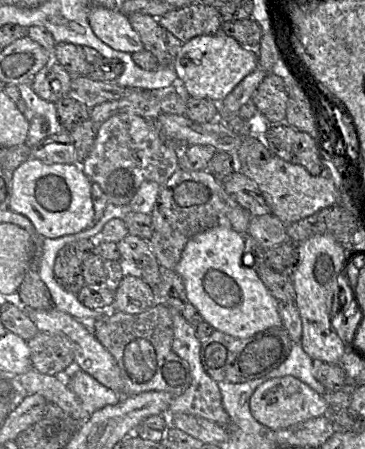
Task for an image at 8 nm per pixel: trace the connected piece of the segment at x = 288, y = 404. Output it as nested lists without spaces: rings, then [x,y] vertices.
[[[293,376],[268,380],[250,397],[250,412],[254,419],[271,431],[279,431],[298,423],[328,415],[330,407],[323,396]]]

